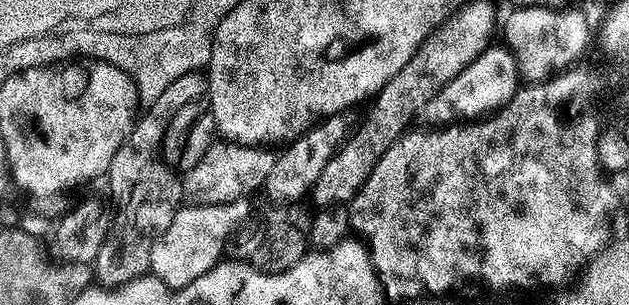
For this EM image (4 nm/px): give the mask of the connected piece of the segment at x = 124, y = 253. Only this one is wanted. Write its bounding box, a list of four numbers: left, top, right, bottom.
[95,71,209,289]

